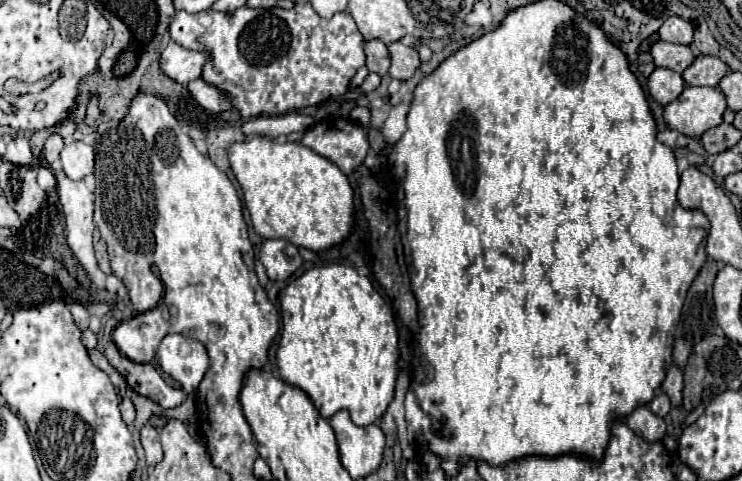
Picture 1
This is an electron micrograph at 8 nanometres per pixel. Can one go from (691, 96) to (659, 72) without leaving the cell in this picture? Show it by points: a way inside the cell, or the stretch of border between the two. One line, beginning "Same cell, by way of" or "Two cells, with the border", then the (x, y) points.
Two cells, with the border (664, 106), (668, 105), (668, 103), (672, 103), (674, 99), (677, 99), (687, 86)

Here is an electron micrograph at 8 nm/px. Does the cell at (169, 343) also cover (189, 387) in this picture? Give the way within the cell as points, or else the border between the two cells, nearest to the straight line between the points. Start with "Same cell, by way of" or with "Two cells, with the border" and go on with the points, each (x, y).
Same cell, by way of (173, 354), (188, 386)

